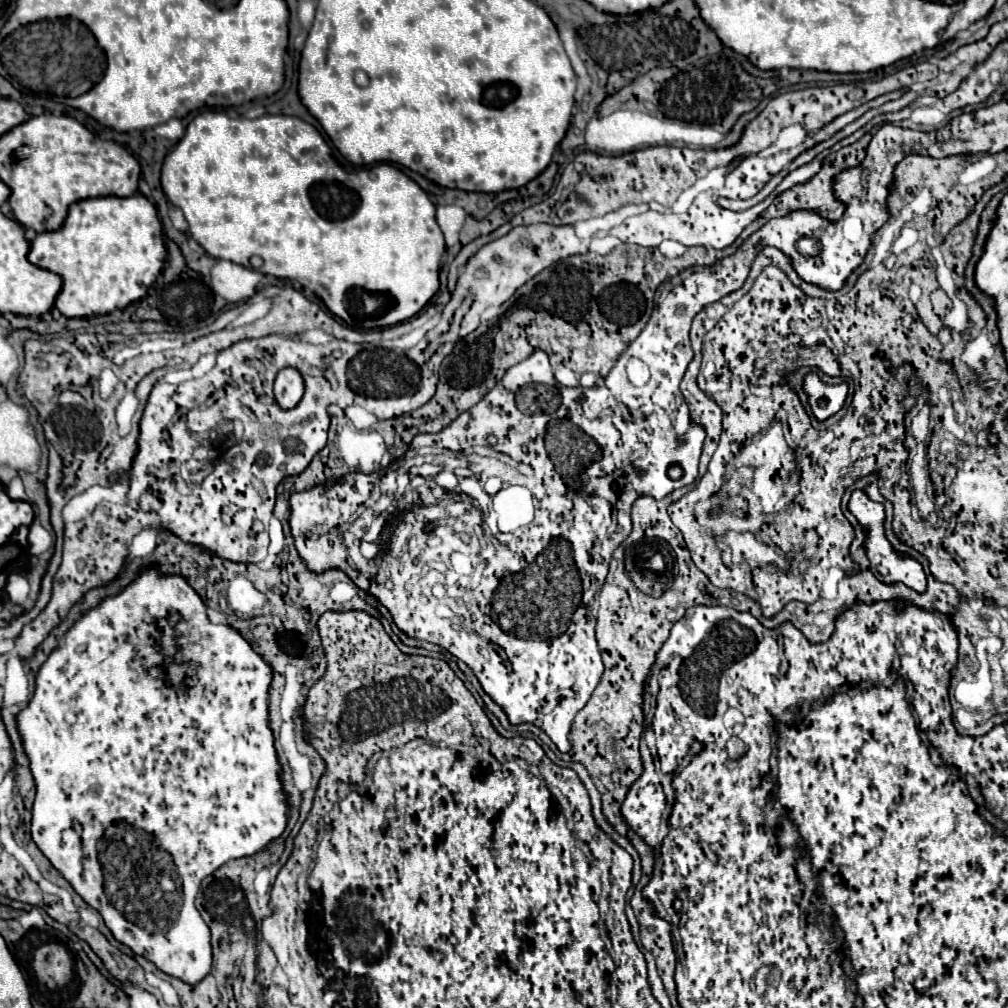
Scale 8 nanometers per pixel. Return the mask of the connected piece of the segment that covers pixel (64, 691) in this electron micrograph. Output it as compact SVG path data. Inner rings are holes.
M150 567L150 569L144 571L132 585L128 585L120 595L104 599L98 607L90 609L88 613L84 613L84 615L74 623L74 627L72 627L72 629L64 635L64 639L60 641L60 647L54 649L54 651L50 653L48 661L40 667L40 671L38 671L38 675L36 675L36 691L34 691L34 697L30 699L28 707L26 707L22 713L18 713L18 729L20 729L22 741L24 741L26 755L28 755L28 759L30 759L30 769L32 769L34 779L36 779L36 801L34 801L34 809L32 809L32 839L34 839L34 843L36 843L38 849L50 859L50 863L64 875L64 879L72 885L72 889L74 889L90 907L94 907L94 909L102 915L106 927L112 931L112 935L114 935L116 941L128 945L128 947L134 951L134 955L142 955L144 959L152 961L160 971L164 971L164 973L168 973L168 975L172 975L172 977L176 977L176 979L180 979L180 981L184 981L184 983L188 983L188 985L198 985L198 983L210 973L210 969L212 969L210 929L208 929L208 925L204 923L204 919L202 919L202 915L198 913L198 909L194 907L194 899L196 899L200 881L202 881L204 877L208 877L210 873L214 873L220 865L228 863L230 859L238 859L238 857L246 857L246 855L258 853L258 851L264 849L272 839L280 837L282 831L286 829L286 821L288 821L288 803L286 803L286 795L284 795L284 791L282 791L282 781L280 781L280 775L278 775L280 765L278 765L278 757L276 757L276 751L274 751L272 729L268 727L268 687L270 687L270 681L272 681L272 669L264 663L264 659L262 659L258 653L254 653L254 649L252 649L252 647L240 637L240 633L234 631L232 627L210 623L208 617L206 617L206 605L202 603L202 599L196 595L196 591L194 591L182 577L178 577L178 575L168 575L168 577L166 577L166 575L160 575L156 567ZM170 613L178 613L178 615L180 615L180 619L174 621L174 625L170 625ZM162 635L174 635L174 639L176 640L176 651L172 656L162 653L158 641ZM169 663L192 663L192 667L186 669L184 674L185 679L182 681L183 683L184 680L186 680L188 684L186 689L179 689L176 685L171 685L165 680L163 675Z

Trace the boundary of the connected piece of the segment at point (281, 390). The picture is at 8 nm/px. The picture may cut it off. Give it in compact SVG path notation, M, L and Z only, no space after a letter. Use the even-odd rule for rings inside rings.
M286 367L278 373L276 383L274 383L274 397L280 409L292 409L300 403L304 395L304 381L300 373L292 367Z

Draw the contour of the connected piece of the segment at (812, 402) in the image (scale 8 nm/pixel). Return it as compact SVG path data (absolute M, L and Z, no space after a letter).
M808 373L802 381L802 389L808 395L808 405L818 421L826 421L836 415L848 395L848 383L828 385L816 373Z

